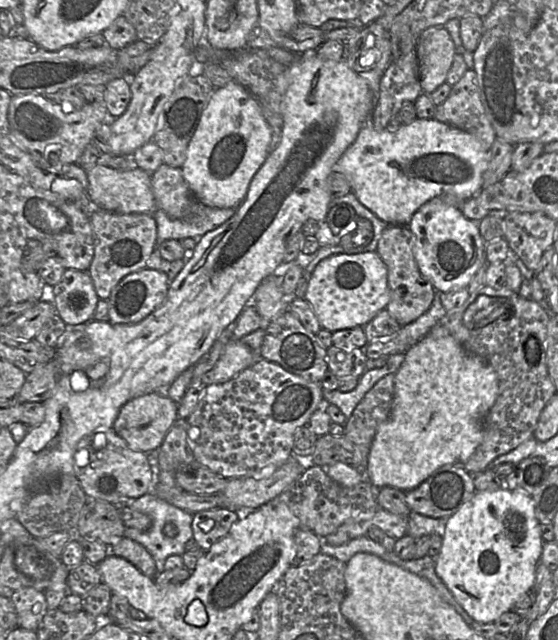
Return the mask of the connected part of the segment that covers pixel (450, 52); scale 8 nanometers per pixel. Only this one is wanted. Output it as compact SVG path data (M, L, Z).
M444 26L430 27L420 33L416 54L423 93L431 94L446 82L456 53L454 42Z

